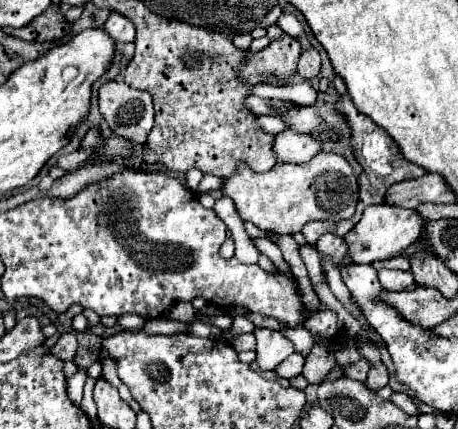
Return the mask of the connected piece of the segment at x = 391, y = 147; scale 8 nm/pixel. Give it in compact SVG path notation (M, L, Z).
M344 96L344 98L340 100L338 110L340 110L340 112L348 118L348 122L350 122L354 156L356 156L358 162L362 164L362 174L360 174L360 178L358 178L358 184L360 184L360 200L358 200L356 212L354 212L354 216L352 216L350 220L342 220L342 222L336 222L336 224L330 224L330 222L310 222L310 224L306 224L306 226L302 228L302 234L304 234L304 238L306 238L306 242L308 242L310 246L314 246L316 240L318 240L322 234L326 234L326 232L332 232L332 234L336 234L336 236L344 236L346 232L350 232L350 230L358 224L358 220L360 220L360 216L362 216L362 212L364 212L366 206L370 206L370 204L384 204L384 194L386 194L386 190L388 190L394 182L412 180L412 178L420 178L422 174L426 174L424 168L414 166L414 164L410 164L408 160L404 160L400 148L398 148L396 142L386 134L386 130L382 130L380 126L376 126L368 116L360 114L360 112L354 108L350 96Z

